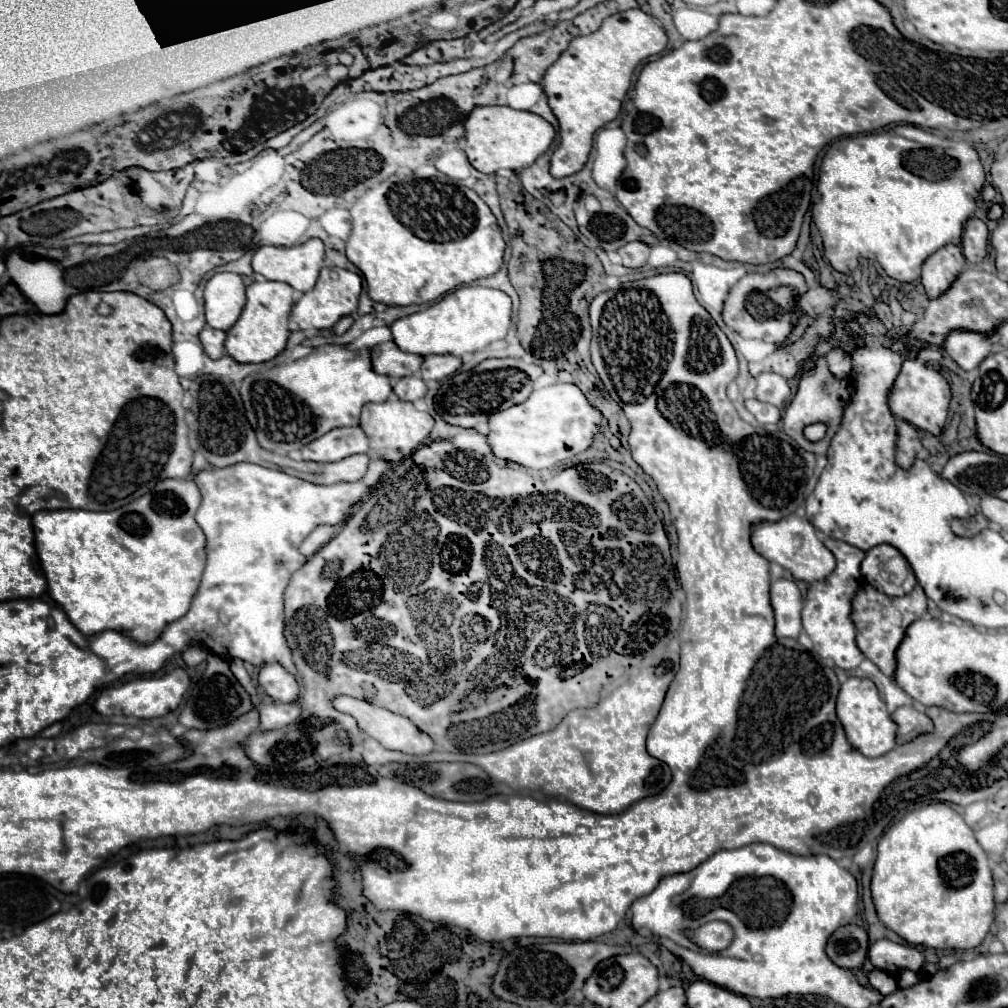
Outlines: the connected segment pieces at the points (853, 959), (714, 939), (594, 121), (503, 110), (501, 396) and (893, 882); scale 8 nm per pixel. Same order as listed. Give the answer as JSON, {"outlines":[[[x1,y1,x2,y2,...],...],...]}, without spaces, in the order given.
{"outlines":[[[855,923,839,927,827,943,827,955,833,963,845,969,861,969,867,957,867,931]],[[711,921,697,931,689,931,687,935,701,949,707,949,707,951,723,951,733,941,733,929,725,921]],[[641,9,609,15,595,33,575,37,569,43,541,81,549,97,549,107,559,119,561,133,561,143,551,157,553,177,567,177,583,169,593,147,595,131,621,113,621,105,637,63,661,53,665,47,665,29]],[[477,107,465,121,465,153,469,163,481,173,497,173,499,169,521,171,541,157,555,139,555,129,543,117,531,111,515,111,511,107]],[[487,359,483,363,479,363,477,367,497,367,491,371,465,371,465,373,457,373,449,379,445,379,441,383,441,389,435,397,435,409,439,411,439,415,451,423,451,425,461,425,461,427,477,427,487,423,487,417,497,411,501,407,501,403,505,403,511,393,515,389,519,389,521,385,527,383,527,375,515,367,503,367,501,365,503,359]],[[931,803,909,811,901,821,891,825,877,845,877,859,871,877,871,897,879,919,903,937,909,945,933,949,973,949,991,929,995,901,991,863,977,843,973,829,963,817,945,803]]]}

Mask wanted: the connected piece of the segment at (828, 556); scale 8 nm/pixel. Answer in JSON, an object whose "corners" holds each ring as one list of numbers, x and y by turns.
{"corners":[[789,515,779,521,759,521,751,525,751,545,753,549,763,555,771,563,779,563,781,567,789,569,795,579,813,583,821,581,821,577,827,577,833,571,833,553,821,545,813,525,805,517]]}

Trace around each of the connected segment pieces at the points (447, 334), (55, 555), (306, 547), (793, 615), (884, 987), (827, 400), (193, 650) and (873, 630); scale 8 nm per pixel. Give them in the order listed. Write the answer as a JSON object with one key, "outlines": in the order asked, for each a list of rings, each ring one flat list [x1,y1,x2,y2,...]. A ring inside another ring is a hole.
{"outlines":[[[463,285,445,295,439,303,397,319,391,325,393,341,401,351,417,355,457,355,485,349,489,343,503,339,511,327,511,297,499,289,481,285]],[[163,479,155,485,155,489,137,501,131,501,129,505,123,505,121,509,115,511,83,511,83,509,59,509,59,511,37,511,33,515,33,531,35,531,35,547,37,555,41,559,47,583,49,583,49,593,57,601,57,605,63,607,67,613,69,621,83,633,83,635,95,635,101,631,119,631,125,635,131,635,137,643,151,643,159,637,159,633,173,621,181,619,191,605,193,595,197,593,201,573,205,569,205,535,201,527,195,521,195,511,201,505,201,493,191,479]],[[321,525,321,527,317,527,317,529,303,541,301,553,303,553,305,557,311,557,311,555,317,553,323,545,327,545,333,537,335,537,335,527,331,527,331,525]],[[777,579,771,583,771,607,775,611,775,635,797,639,801,633,801,591,791,579]],[[873,969,873,971,867,973,867,979,869,979,869,985,873,989,877,989,881,995,889,995,889,993,895,993,897,991,897,981,887,971]],[[817,359,815,367,801,375,799,389,797,389,793,401,785,407,785,413,783,413,783,429,785,429,785,433,789,433,803,449,807,449,807,451,811,451,815,455,825,455,827,447,829,447,829,441,831,441,833,433,837,431,837,421,841,421,841,409,845,407,845,397,849,397,851,391,853,391,851,379,833,381,833,375,829,373,825,359],[811,423,825,423,827,425,827,433,825,433,823,441,811,443,811,441,805,439,803,429,807,425,811,425]],[[189,647,187,651,183,651,183,661,187,667,197,667,201,661,205,661,207,651,203,647]],[[863,585,857,591,857,597,853,599,853,621,856,627,857,646,885,675,893,677,893,665,895,665,893,653,897,645,901,643,905,629,915,619,923,617,925,611,927,611,927,597,919,585,905,597,887,597,883,593,877,593,877,589,873,589,871,585]]]}

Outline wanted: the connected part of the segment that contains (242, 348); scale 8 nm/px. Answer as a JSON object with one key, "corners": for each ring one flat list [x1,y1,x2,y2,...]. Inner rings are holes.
{"corners":[[253,281,247,287,247,303,239,321,227,331,225,349,237,363,261,363,279,355,289,339,289,313,293,307,293,287,281,281]]}

